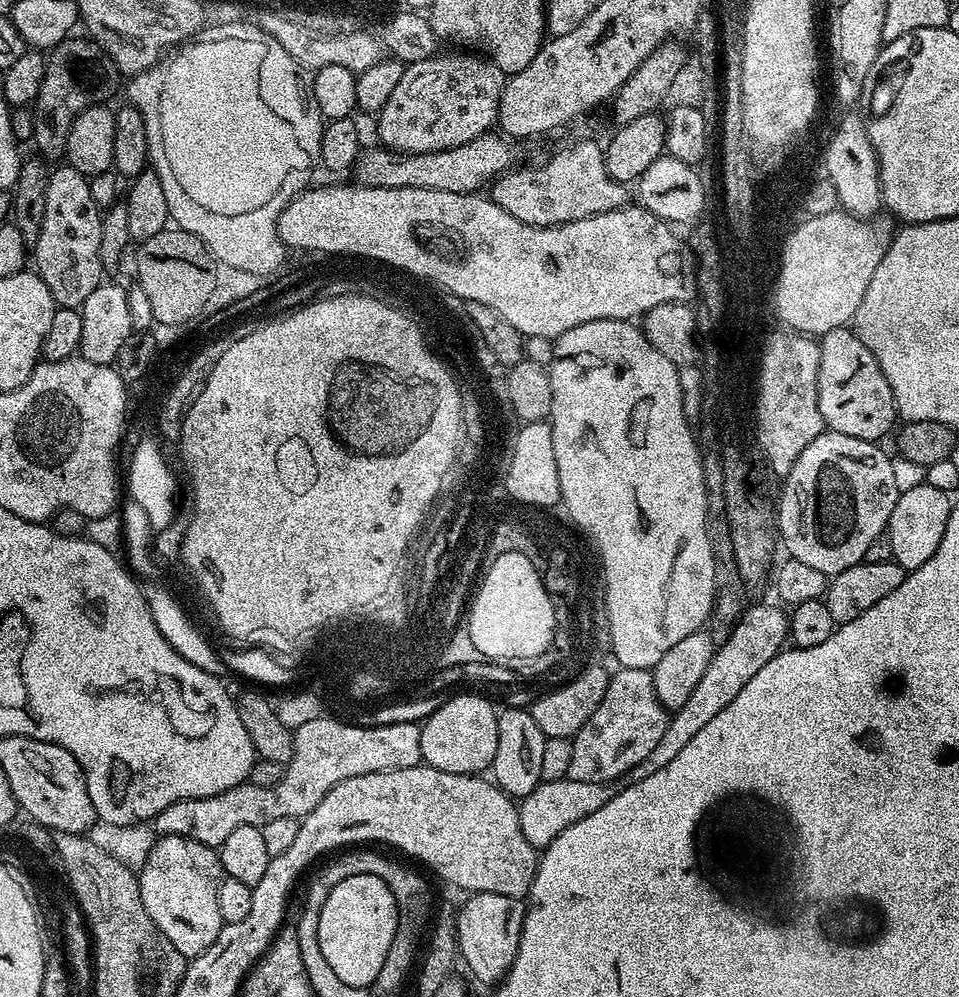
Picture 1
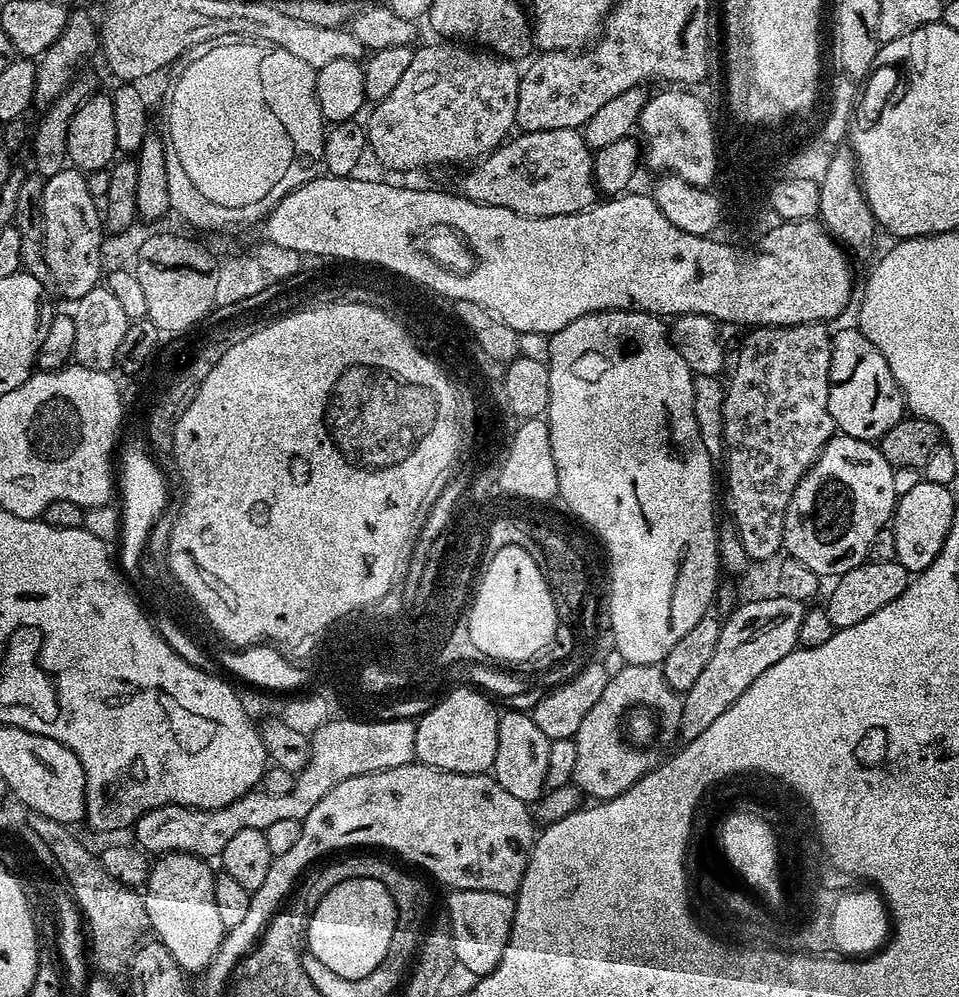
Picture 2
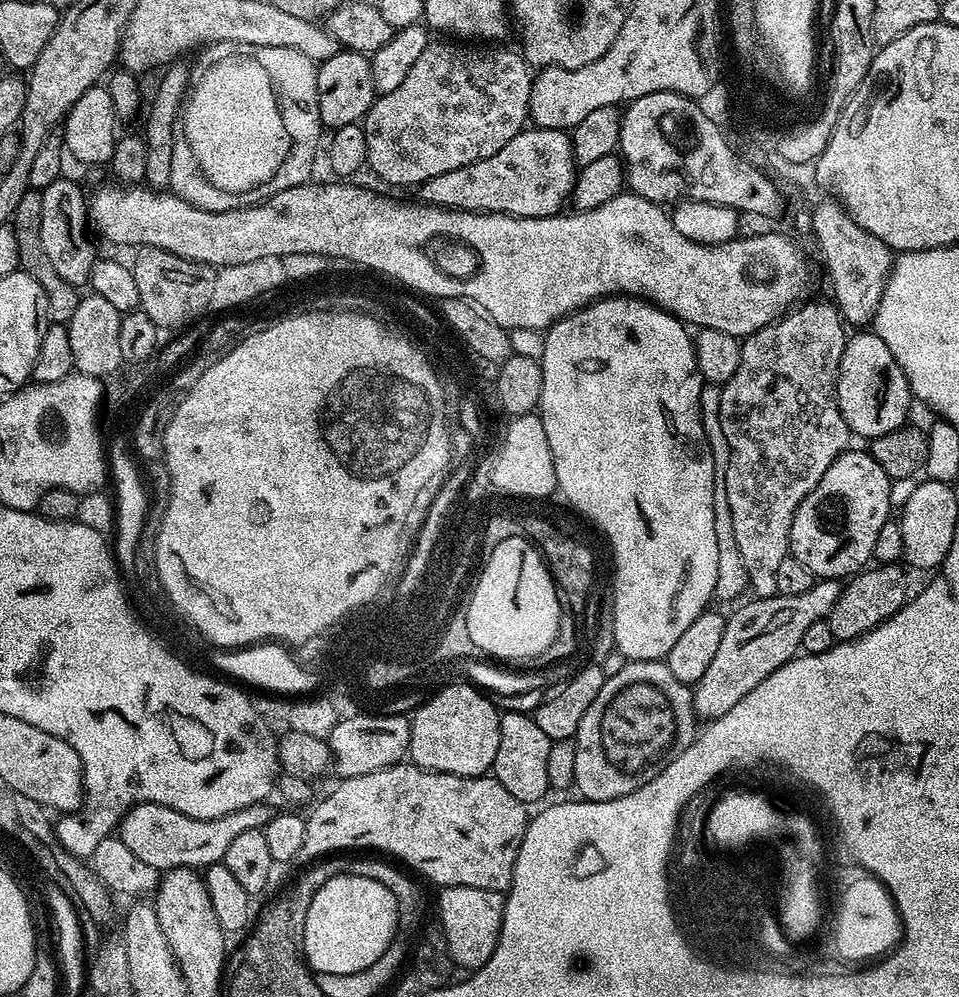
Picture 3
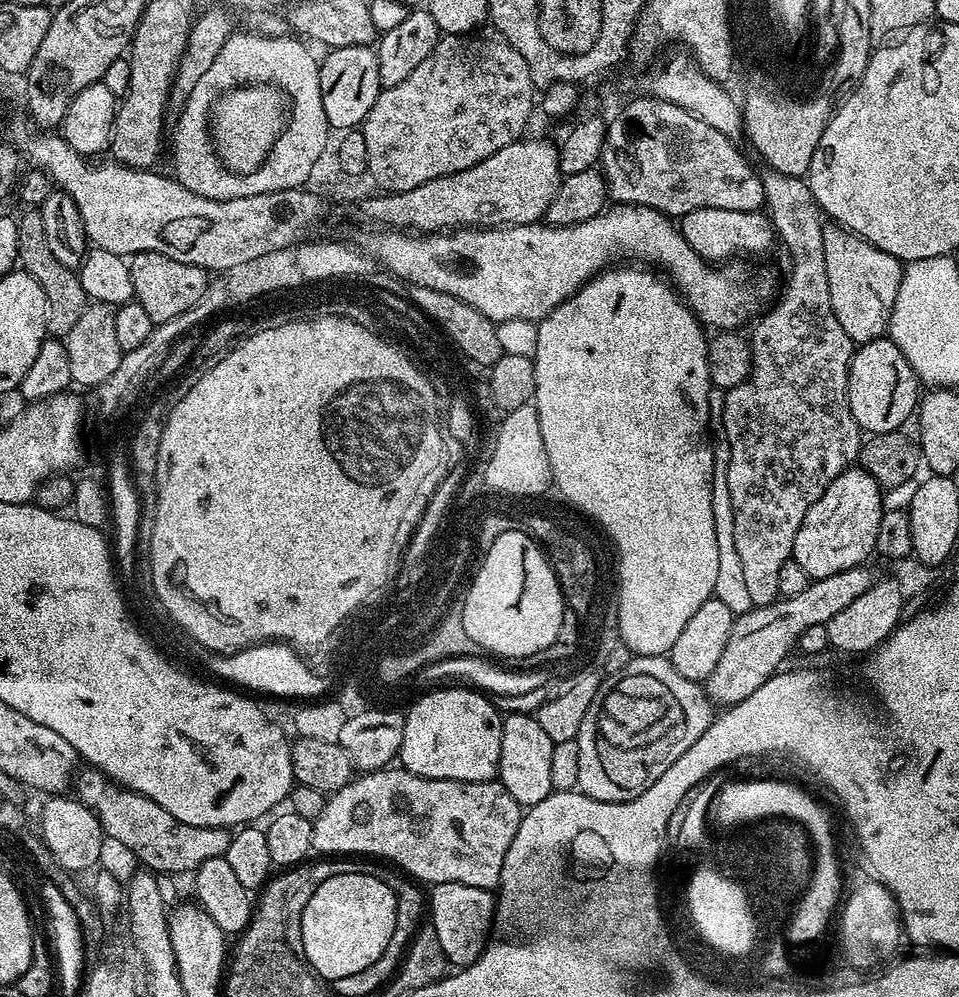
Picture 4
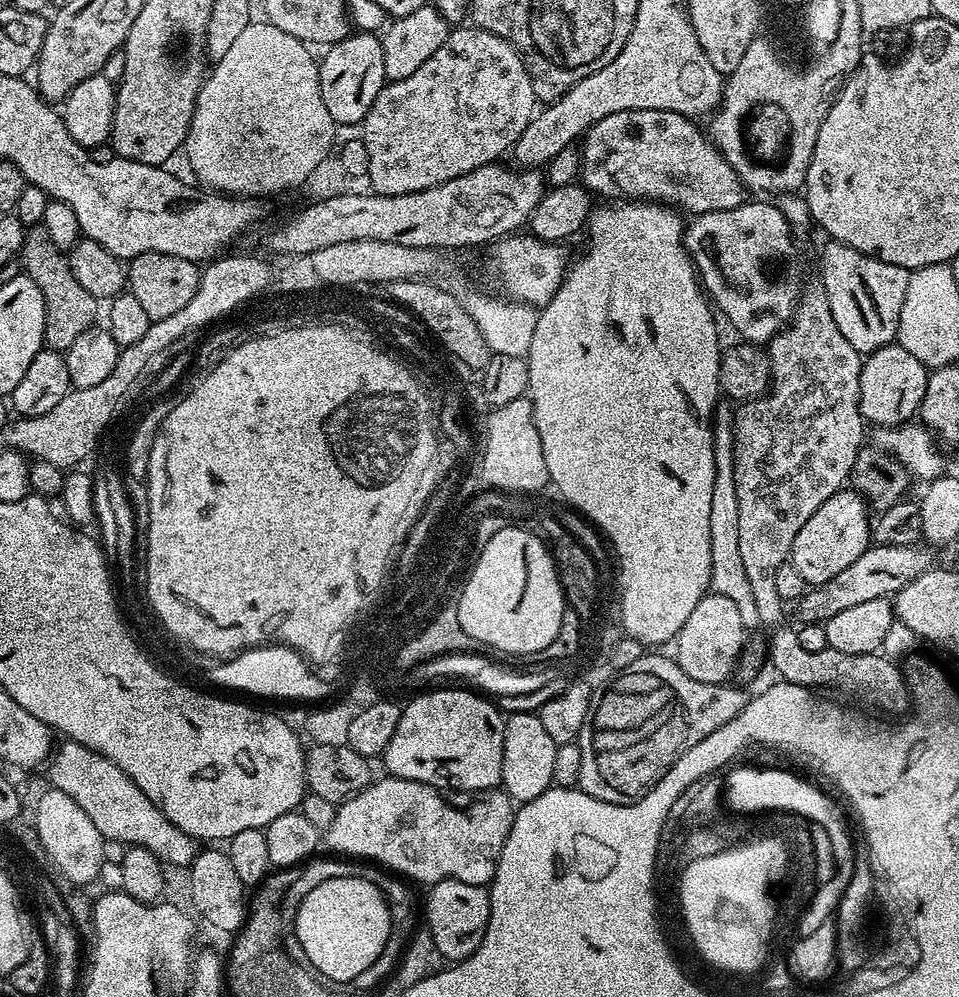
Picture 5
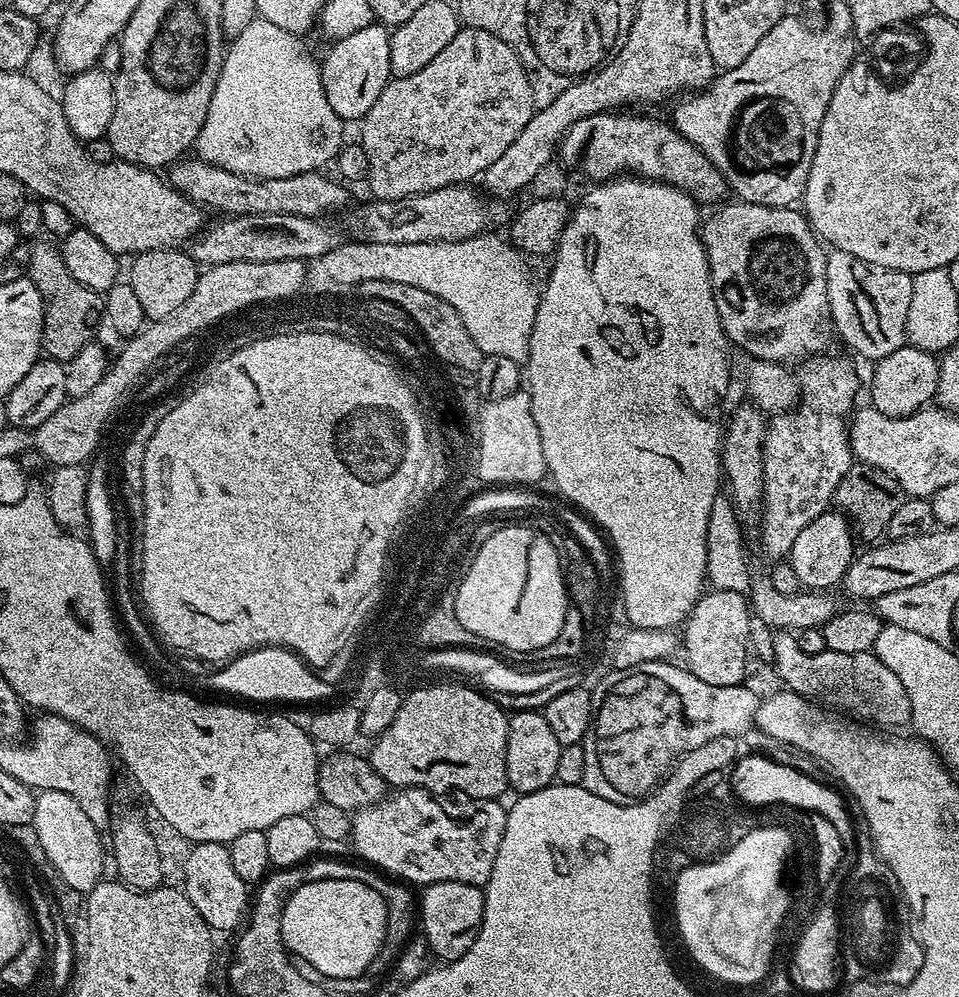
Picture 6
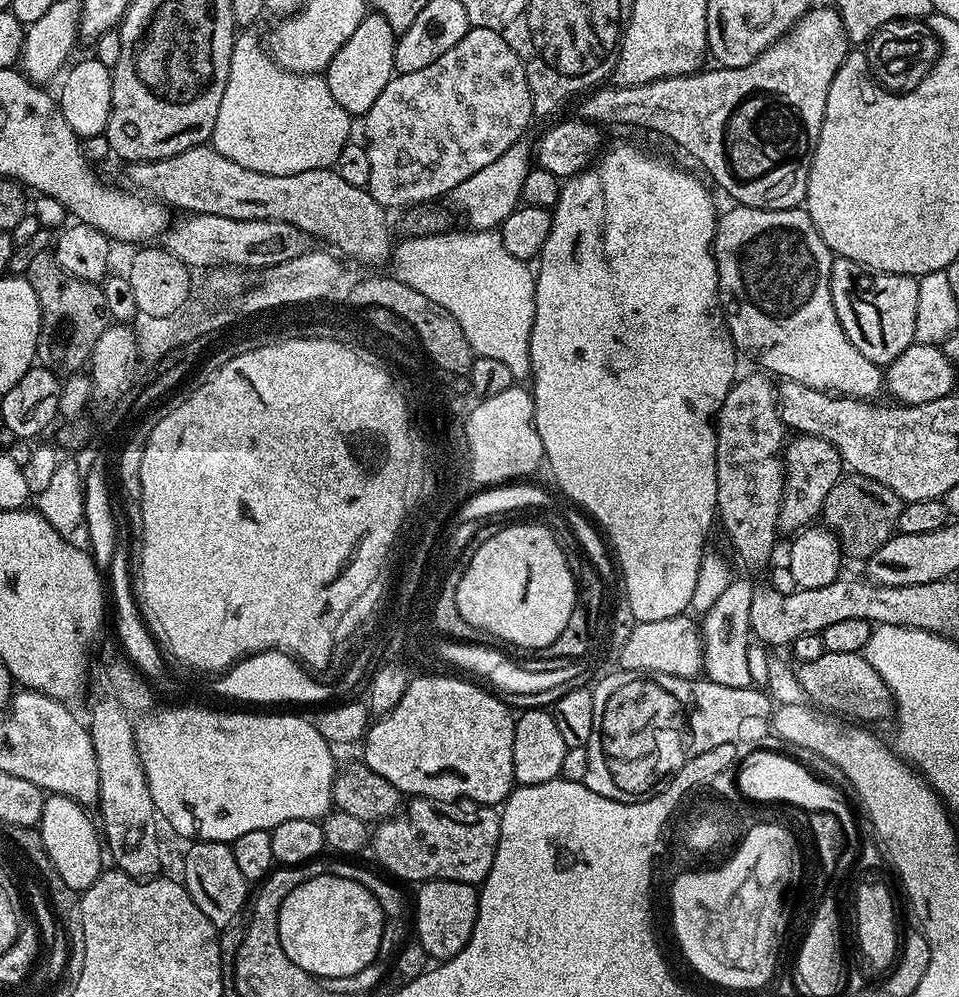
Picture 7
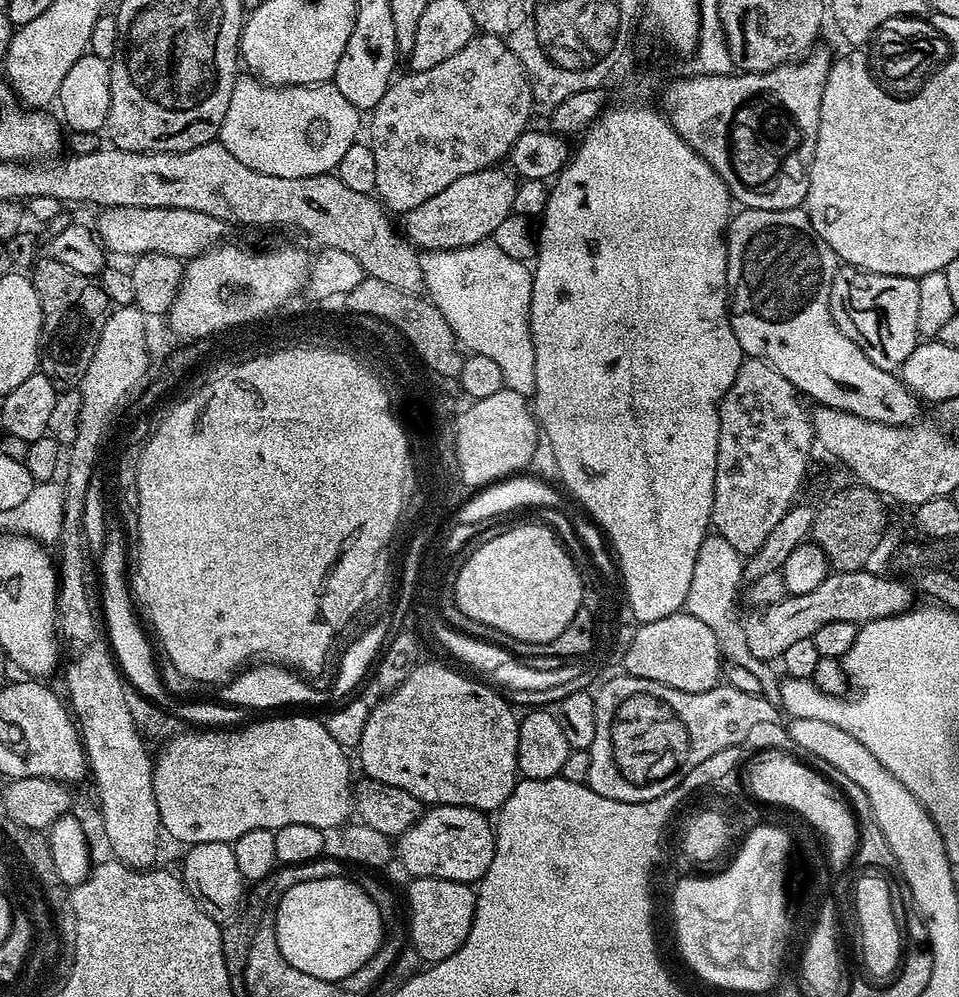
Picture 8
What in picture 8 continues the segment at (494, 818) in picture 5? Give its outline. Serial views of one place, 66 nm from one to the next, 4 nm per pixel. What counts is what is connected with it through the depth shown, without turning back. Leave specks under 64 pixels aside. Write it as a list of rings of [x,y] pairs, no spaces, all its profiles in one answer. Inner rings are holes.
[[[437,804],[429,807],[418,822],[411,824],[395,841],[394,847],[398,864],[400,860],[401,866],[409,872],[409,877],[433,876],[475,885],[486,874],[486,870],[490,870],[490,862],[494,862],[496,834],[493,821],[477,808],[463,808],[461,804]]]

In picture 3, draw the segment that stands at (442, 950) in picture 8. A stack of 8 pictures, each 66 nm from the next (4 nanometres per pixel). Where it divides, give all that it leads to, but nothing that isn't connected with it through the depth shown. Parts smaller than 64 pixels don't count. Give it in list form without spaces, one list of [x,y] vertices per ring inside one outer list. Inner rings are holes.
[[[474,886],[441,887],[440,892],[440,921],[445,940],[451,956],[451,963],[475,970],[488,961],[494,954],[494,946],[500,941],[502,918],[504,917],[505,893],[494,890],[482,890]]]

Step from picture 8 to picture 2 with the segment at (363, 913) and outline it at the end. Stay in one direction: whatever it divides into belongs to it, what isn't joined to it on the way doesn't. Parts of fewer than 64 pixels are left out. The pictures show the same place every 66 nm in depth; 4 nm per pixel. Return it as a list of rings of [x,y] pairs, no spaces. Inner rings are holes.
[[[350,878],[325,894],[306,920],[306,952],[339,977],[365,979],[389,959],[396,930],[396,903],[390,890],[374,878]]]

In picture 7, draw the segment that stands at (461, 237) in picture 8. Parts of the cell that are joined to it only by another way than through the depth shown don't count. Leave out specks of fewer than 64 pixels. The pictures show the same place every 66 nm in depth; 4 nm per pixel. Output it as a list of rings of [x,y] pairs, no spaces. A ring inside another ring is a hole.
[[[521,142],[510,146],[502,158],[494,158],[494,162],[490,162],[490,166],[483,170],[478,170],[478,174],[470,174],[466,182],[462,182],[450,193],[450,201],[464,215],[464,220],[468,223],[465,225],[469,229],[499,229],[505,218],[521,203],[522,182],[526,182],[528,169],[534,164],[529,145],[528,148],[526,145],[527,143]]]

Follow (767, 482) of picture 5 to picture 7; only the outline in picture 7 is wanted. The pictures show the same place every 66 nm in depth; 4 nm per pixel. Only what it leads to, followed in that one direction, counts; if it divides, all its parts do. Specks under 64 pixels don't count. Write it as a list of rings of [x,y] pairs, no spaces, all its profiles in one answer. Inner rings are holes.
[[[797,435],[796,440],[789,441],[784,452],[785,461],[785,492],[780,505],[779,522],[777,527],[786,532],[797,533],[812,520],[821,515],[826,502],[826,494],[834,490],[834,486],[842,475],[842,461],[838,450],[830,442],[817,436]]]

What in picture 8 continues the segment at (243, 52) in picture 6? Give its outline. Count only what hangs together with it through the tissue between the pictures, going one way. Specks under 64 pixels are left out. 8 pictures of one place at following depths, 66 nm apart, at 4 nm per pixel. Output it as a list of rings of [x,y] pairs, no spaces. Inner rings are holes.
[[[244,74],[239,77],[234,86],[234,94],[230,94],[230,106],[226,109],[226,118],[220,127],[218,137],[219,143],[223,144],[226,150],[230,150],[230,154],[234,154],[234,158],[238,158],[238,162],[250,166],[250,170],[258,170],[262,174],[274,174],[274,178],[310,178],[311,176],[326,176],[335,173],[340,155],[346,150],[350,150],[350,146],[357,143],[359,134],[362,132],[362,120],[360,124],[361,109],[350,108],[346,102],[346,98],[336,89],[335,83],[327,84],[290,84],[287,86],[277,86],[274,84],[265,84],[263,80],[256,79],[251,74]],[[320,108],[341,108],[340,112],[340,128],[335,128],[332,124],[324,124],[324,112]]]

